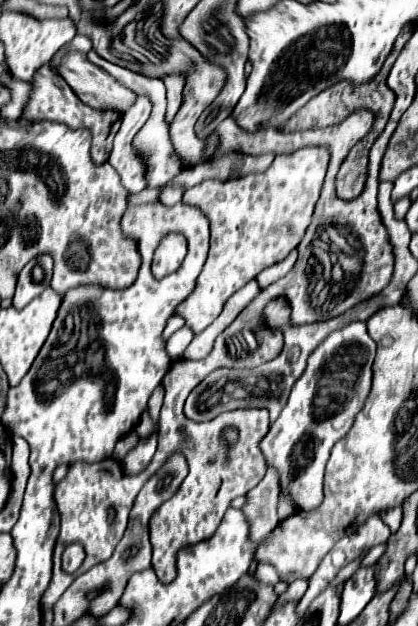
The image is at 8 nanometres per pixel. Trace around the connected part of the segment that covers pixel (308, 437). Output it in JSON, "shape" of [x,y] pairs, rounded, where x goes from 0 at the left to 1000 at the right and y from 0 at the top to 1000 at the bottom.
{"shape":[[[868,513],[797,529],[744,564],[725,599],[696,621],[682,653],[624,708],[639,743],[667,752],[672,778],[720,816],[749,816],[773,800],[773,752],[787,720],[840,685],[849,663],[888,625],[897,554]]]}

